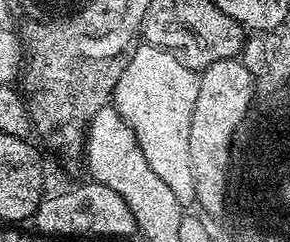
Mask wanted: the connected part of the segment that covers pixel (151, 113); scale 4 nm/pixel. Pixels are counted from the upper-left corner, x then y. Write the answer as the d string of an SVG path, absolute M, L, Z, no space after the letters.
M141 46L130 58L114 93L114 106L132 127L142 146L150 170L170 186L174 198L182 206L191 205L196 199L194 166L190 166L190 122L194 118L194 102L198 102L197 73L188 68L164 48Z

